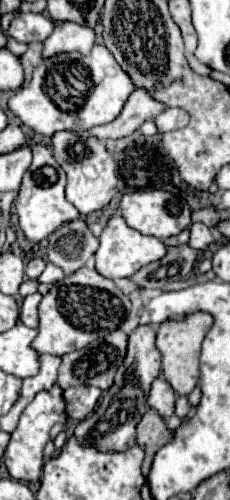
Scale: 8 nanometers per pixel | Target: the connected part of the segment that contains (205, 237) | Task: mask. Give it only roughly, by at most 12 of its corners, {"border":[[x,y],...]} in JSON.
{"border":[[205,224],[191,226],[189,246],[203,252],[213,236]]}

